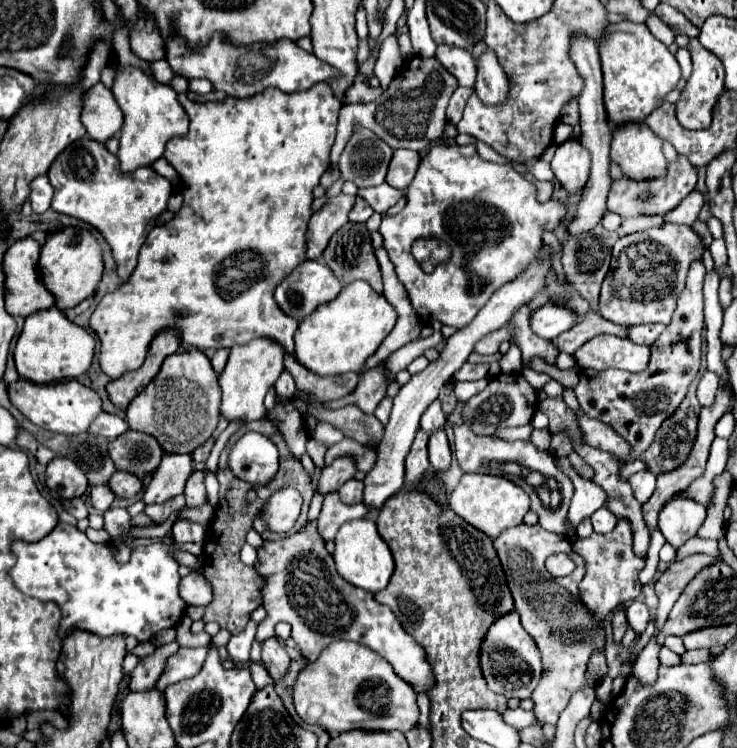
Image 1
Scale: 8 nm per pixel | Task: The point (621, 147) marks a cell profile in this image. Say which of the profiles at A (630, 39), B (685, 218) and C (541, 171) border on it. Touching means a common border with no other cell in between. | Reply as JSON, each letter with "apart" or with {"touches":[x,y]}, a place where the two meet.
{"A":{"touches":[628,122]},"B":"apart","C":"apart"}

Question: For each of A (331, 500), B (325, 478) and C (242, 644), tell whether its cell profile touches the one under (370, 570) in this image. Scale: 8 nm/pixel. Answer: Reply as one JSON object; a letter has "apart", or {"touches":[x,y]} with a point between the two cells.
{"A":{"touches":[348,521]},"B":"apart","C":"apart"}

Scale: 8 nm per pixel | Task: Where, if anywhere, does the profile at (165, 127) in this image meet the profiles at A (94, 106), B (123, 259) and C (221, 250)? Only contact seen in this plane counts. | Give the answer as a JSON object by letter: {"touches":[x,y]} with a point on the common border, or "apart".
{"A":{"touches":[120,110]},"B":{"touches":[129,172]},"C":{"touches":[187,126]}}

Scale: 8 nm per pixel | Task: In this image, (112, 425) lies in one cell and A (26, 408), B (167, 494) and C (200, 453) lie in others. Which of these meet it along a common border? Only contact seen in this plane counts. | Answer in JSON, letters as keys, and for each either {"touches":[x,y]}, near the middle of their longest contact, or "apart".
{"A":{"touches":[93,420]},"B":"apart","C":"apart"}

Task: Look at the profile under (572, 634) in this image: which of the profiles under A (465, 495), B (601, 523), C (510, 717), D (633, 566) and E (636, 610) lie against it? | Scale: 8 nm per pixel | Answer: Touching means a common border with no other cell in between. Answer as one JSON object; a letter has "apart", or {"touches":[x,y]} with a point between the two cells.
{"A":{"touches":[506,529]},"B":"apart","C":{"touches":[536,717]},"D":{"touches":[578,586]},"E":"apart"}

